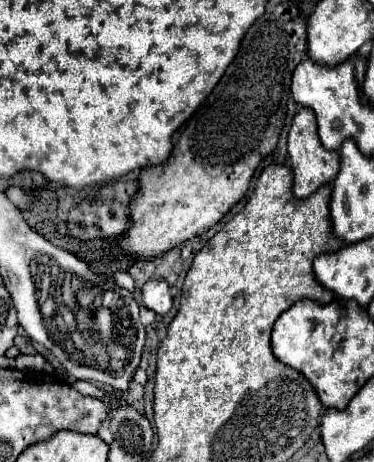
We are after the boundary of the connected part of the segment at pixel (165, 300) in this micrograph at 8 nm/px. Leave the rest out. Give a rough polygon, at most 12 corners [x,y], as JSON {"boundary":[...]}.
{"boundary":[[154,277],[142,287],[142,299],[158,315],[174,303],[170,285]]}

